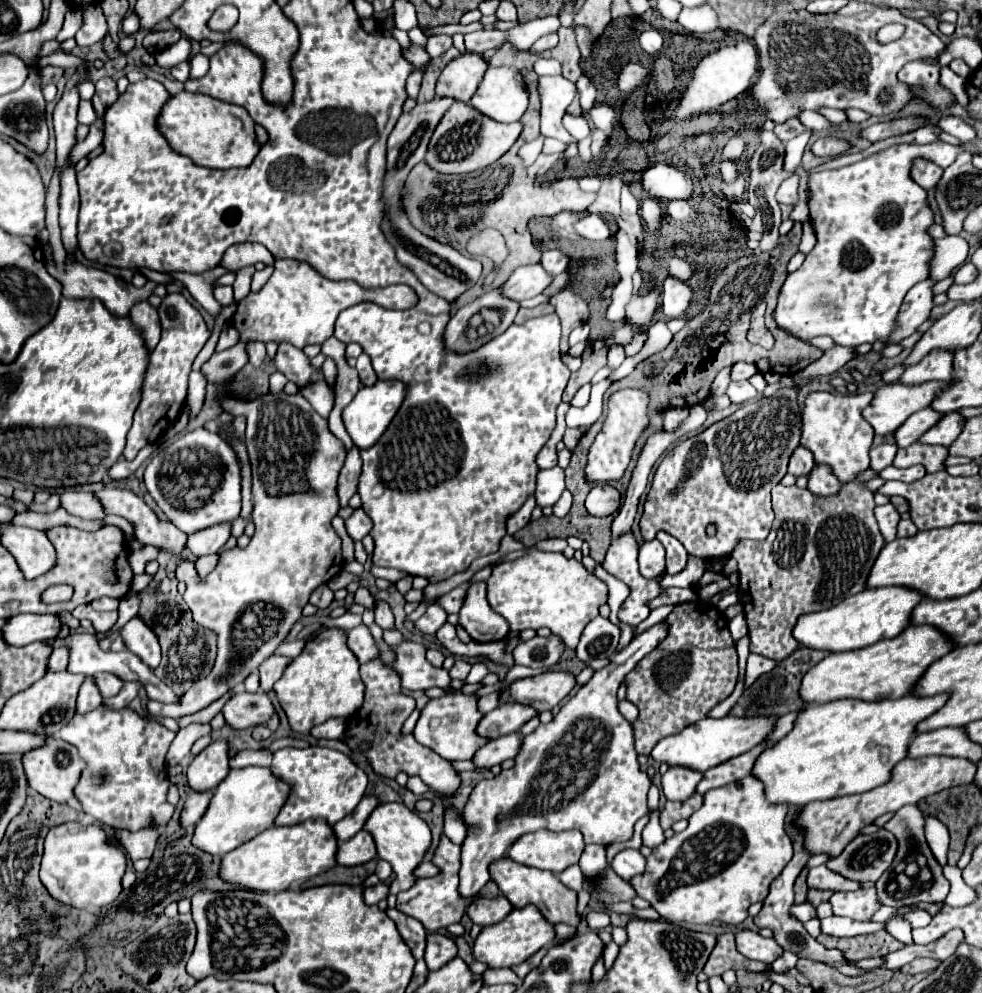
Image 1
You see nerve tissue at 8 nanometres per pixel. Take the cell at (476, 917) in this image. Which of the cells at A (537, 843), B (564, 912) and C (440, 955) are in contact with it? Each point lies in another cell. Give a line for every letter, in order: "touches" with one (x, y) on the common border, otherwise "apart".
A: apart
B: touches (507, 899)
C: apart

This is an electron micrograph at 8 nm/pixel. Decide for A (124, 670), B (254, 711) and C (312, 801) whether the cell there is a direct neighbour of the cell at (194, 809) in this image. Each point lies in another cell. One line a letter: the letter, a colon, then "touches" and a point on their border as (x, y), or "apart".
A: apart
B: apart
C: apart

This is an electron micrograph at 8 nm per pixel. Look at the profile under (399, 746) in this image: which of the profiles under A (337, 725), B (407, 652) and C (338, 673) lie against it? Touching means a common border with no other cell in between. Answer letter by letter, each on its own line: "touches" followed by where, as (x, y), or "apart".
A: touches (345, 729)
B: touches (398, 675)
C: touches (364, 687)

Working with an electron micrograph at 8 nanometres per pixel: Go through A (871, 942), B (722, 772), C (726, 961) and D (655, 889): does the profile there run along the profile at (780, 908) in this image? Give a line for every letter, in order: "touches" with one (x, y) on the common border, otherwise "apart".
A: touches (835, 947)
B: apart
C: apart
D: touches (790, 858)

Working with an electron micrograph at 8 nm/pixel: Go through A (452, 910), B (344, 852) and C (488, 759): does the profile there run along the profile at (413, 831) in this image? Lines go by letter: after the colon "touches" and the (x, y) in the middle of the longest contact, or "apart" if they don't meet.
A: touches (406, 889)
B: touches (373, 841)
C: apart

